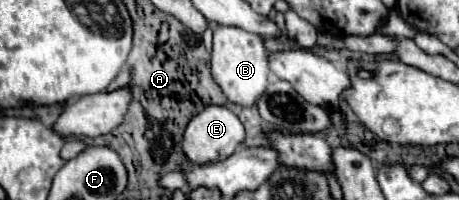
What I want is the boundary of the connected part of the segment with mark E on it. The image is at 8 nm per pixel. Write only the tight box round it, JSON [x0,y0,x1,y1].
[183,105,245,165]

